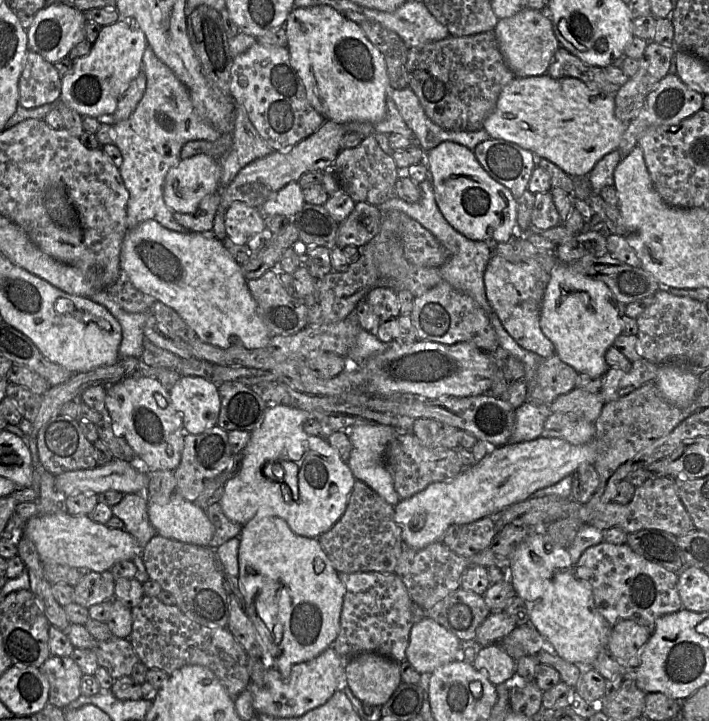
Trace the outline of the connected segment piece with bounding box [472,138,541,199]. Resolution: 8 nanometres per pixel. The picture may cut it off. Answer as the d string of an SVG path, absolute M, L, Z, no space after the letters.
M499 138L477 144L472 152L487 174L508 188L516 199L526 190L532 171L541 158Z

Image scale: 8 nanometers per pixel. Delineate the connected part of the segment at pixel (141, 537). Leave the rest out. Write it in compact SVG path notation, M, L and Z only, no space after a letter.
M124 494L123 499L111 506L113 516L124 522L124 530L130 533L140 547L144 547L156 535L156 529L148 517L147 495Z

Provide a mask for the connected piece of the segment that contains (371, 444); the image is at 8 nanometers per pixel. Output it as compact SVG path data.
M355 425L344 430L351 443L351 453L347 465L358 481L364 482L373 491L380 495L388 504L395 506L400 497L394 489L392 475L384 462L384 455L388 444L396 436L396 431L385 425Z

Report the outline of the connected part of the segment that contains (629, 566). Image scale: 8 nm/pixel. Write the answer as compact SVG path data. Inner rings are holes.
M601 542L587 548L574 565L575 575L589 585L595 606L610 627L622 620L633 620L650 633L656 619L683 608L678 593L678 574L636 554L626 543Z

